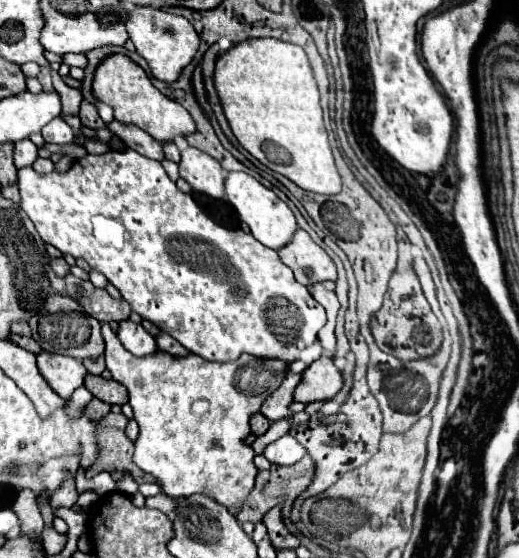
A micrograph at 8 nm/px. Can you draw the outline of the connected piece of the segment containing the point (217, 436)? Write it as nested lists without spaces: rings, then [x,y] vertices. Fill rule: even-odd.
[[[106,323],[102,325],[102,335],[106,341],[106,367],[112,373],[112,379],[128,389],[128,403],[134,419],[138,421],[138,427],[144,429],[135,442],[134,463],[156,477],[156,483],[164,495],[172,499],[186,499],[190,495],[204,493],[236,515],[252,491],[258,473],[254,467],[254,449],[244,443],[250,435],[250,417],[260,413],[262,403],[280,387],[282,379],[288,375],[288,363],[280,359],[258,359],[246,353],[228,363],[206,361],[192,353],[186,357],[172,357],[164,351],[156,351],[150,357],[136,357],[124,349],[120,339]]]

